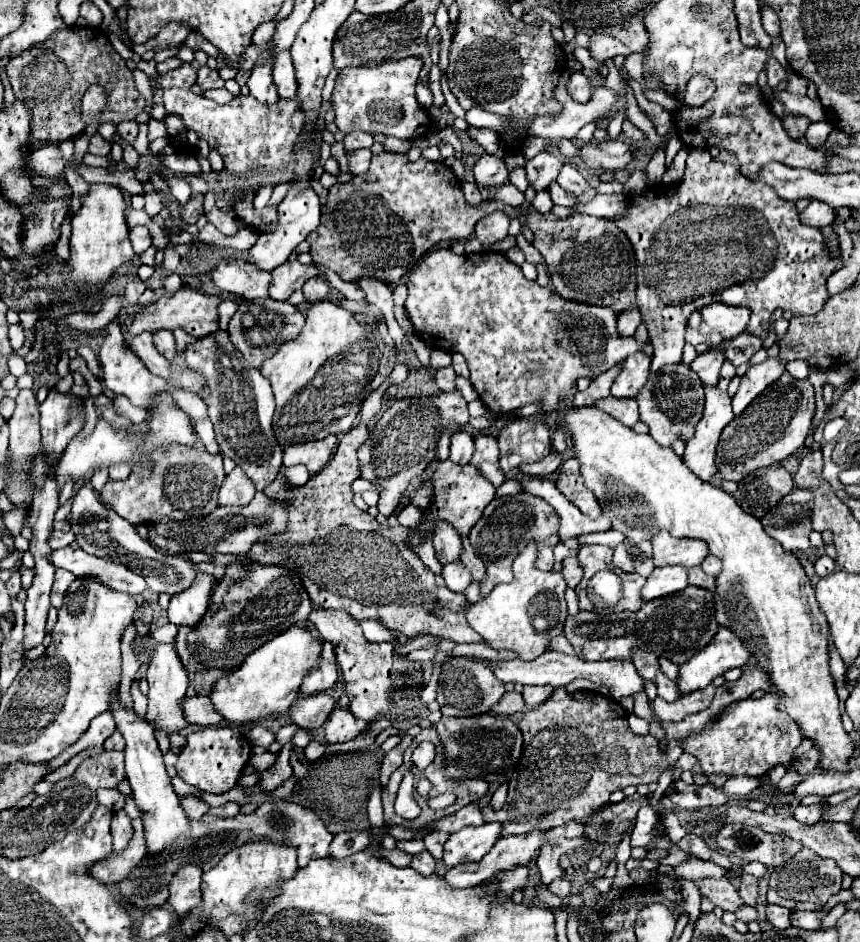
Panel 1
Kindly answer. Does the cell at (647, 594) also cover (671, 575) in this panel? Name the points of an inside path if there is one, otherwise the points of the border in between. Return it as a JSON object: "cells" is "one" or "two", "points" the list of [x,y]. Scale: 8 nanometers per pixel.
{"cells":"one","points":[[659,582]]}

